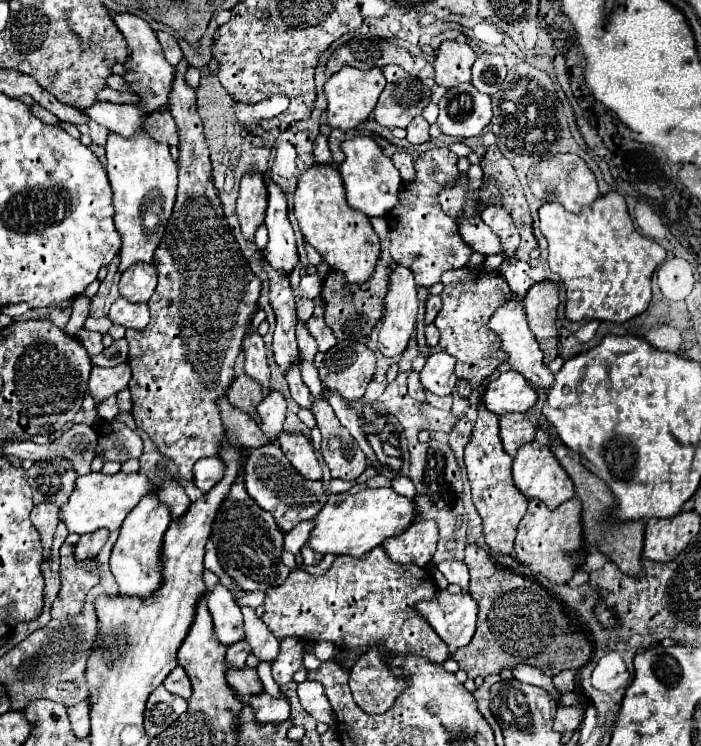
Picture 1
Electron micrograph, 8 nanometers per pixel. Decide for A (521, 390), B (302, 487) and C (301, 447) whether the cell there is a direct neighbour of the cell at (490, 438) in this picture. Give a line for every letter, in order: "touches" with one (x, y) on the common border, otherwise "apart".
A: touches (488, 409)
B: apart
C: apart

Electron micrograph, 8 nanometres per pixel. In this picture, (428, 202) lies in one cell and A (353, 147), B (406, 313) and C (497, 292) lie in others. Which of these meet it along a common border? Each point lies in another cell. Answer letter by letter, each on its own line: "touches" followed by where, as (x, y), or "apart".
A: touches (396, 199)
B: touches (410, 272)
C: touches (451, 269)

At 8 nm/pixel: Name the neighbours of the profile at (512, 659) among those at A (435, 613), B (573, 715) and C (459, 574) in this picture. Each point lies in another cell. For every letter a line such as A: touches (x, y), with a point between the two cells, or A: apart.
A: touches (476, 622)
B: apart
C: touches (468, 574)

